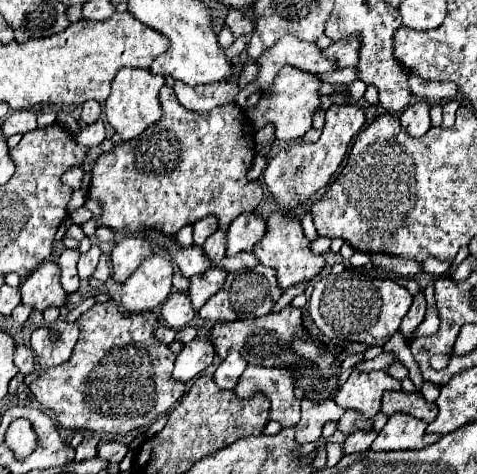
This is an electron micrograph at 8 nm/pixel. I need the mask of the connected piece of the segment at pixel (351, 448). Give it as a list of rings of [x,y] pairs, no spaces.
[[[367,431],[367,433],[361,433],[361,435],[349,435],[345,441],[343,441],[343,455],[349,455],[349,453],[359,453],[359,451],[365,451],[371,447],[371,441],[375,439],[375,431]]]

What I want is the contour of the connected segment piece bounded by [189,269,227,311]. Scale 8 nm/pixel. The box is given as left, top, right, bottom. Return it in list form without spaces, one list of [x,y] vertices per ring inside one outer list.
[[[209,269],[205,271],[203,275],[197,275],[197,277],[191,277],[191,285],[189,285],[189,297],[191,297],[191,303],[193,307],[199,311],[205,301],[215,295],[223,283],[225,283],[225,277],[227,273],[221,271],[221,269]]]

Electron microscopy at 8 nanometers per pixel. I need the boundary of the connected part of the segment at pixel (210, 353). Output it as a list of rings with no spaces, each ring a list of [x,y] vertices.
[[[205,337],[193,339],[177,355],[173,379],[185,381],[185,383],[195,379],[213,363],[213,357],[215,357],[215,347],[209,343],[209,339],[205,339]]]

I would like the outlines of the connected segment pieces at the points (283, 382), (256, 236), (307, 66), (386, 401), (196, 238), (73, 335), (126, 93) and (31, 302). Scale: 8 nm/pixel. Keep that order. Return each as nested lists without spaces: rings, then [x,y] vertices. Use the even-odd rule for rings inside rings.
[[[249,365],[235,395],[247,397],[255,391],[263,391],[271,399],[271,419],[281,423],[281,427],[295,427],[299,423],[299,399],[293,395],[293,383],[291,369]]]
[[[255,213],[239,215],[227,229],[227,255],[253,251],[253,247],[263,239],[265,231],[265,221]]]
[[[285,35],[283,39],[279,39],[279,43],[275,43],[275,47],[267,49],[257,59],[257,65],[259,65],[259,73],[255,81],[237,93],[237,103],[241,105],[245,105],[249,95],[269,89],[273,85],[275,75],[285,65],[291,65],[307,73],[327,73],[335,69],[335,61],[323,57],[317,45],[303,43],[301,39],[295,39],[291,35]]]
[[[387,391],[383,395],[383,409],[385,415],[391,413],[407,413],[417,419],[423,419],[431,423],[437,417],[437,407],[435,403],[425,401],[419,393],[403,393],[403,391]]]
[[[203,217],[193,225],[193,243],[203,245],[205,239],[217,231],[217,219],[215,217]]]
[[[57,319],[55,323],[37,329],[31,335],[31,349],[37,355],[39,367],[31,375],[27,375],[23,383],[29,387],[49,367],[57,367],[57,365],[65,363],[73,353],[77,337],[79,337],[77,321],[67,323],[65,319]]]
[[[119,69],[113,79],[113,91],[105,101],[105,115],[111,127],[123,137],[123,141],[135,139],[147,127],[155,125],[163,111],[159,105],[159,89],[165,85],[165,77],[149,75],[147,69]]]
[[[43,263],[37,271],[33,271],[21,285],[23,305],[29,305],[33,311],[45,311],[49,307],[65,307],[69,305],[67,293],[59,281],[57,263]]]

